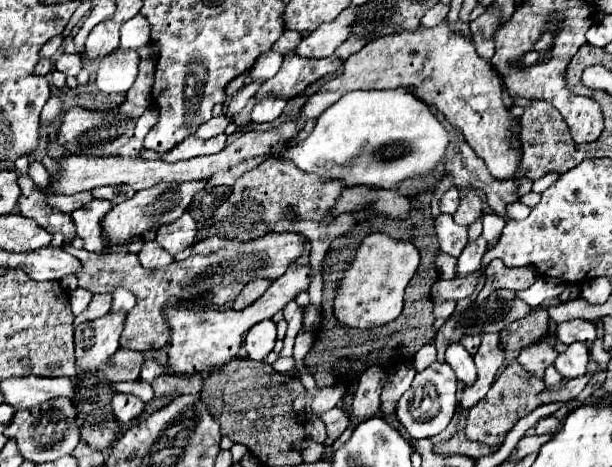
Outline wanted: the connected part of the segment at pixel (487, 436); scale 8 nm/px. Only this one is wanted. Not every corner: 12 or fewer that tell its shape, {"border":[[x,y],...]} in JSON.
{"border":[[512,361],[468,409],[471,441],[498,445],[540,405],[542,379]]}

